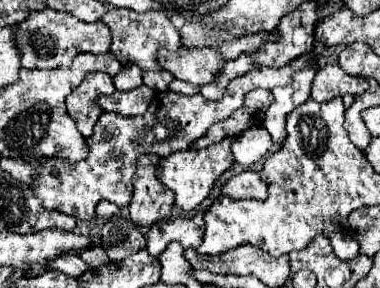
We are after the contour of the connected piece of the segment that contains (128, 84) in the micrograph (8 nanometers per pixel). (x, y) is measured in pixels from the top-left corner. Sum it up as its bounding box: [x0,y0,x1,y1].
[114,68,142,90]

